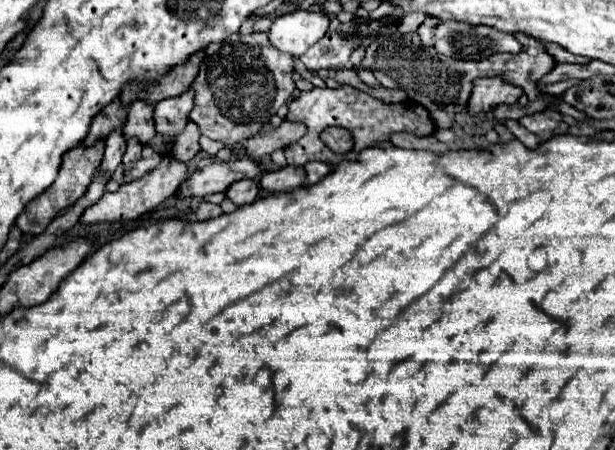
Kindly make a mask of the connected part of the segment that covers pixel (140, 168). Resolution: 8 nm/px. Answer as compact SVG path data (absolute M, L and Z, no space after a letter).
M148 145L144 147L144 151L142 151L142 157L136 161L136 165L126 173L126 177L124 177L124 181L128 183L128 181L134 181L134 179L140 179L142 175L146 175L150 169L154 169L158 163L160 163L160 153L156 153L154 149L150 149Z

